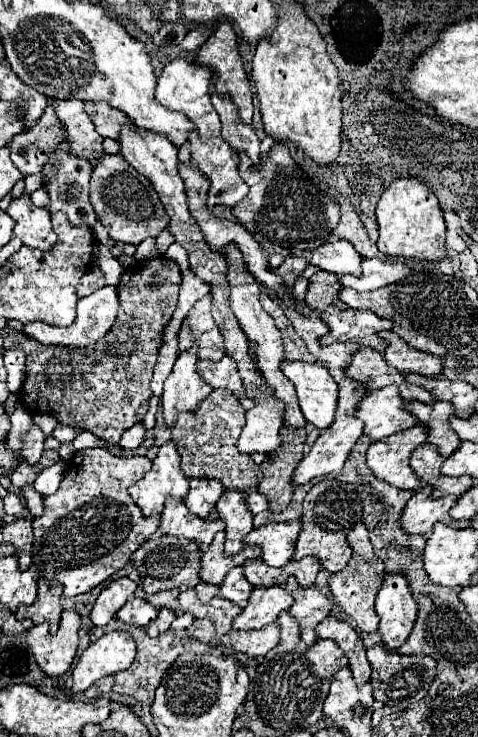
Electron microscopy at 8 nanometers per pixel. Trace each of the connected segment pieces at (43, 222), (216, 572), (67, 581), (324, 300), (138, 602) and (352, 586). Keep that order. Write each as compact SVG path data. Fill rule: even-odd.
M23 194L21 198L13 198L7 208L7 214L15 220L13 232L17 238L21 238L25 246L37 250L53 248L57 234L51 228L49 210L33 206L29 194Z
M217 532L209 550L203 554L201 580L209 584L221 584L227 572L233 568L233 558L225 556L223 544L225 544L225 532Z
M105 448L79 450L69 460L67 476L61 482L59 490L43 498L45 514L33 520L33 532L35 532L33 568L37 570L37 574L49 578L49 582L61 582L65 586L65 596L77 596L93 590L109 576L113 576L117 570L121 570L131 560L133 552L157 532L161 522L159 514L145 516L127 492L127 488L139 478L143 478L143 474L149 468L151 460L145 456L117 458L109 454Z
M317 272L311 278L311 286L307 290L305 296L305 304L315 312L325 312L331 304L339 306L339 308L347 308L341 300L339 300L339 290L341 290L341 282L337 274L331 272ZM331 288L333 288L333 298L331 298Z
M129 598L127 604L117 612L117 618L125 624L133 626L147 626L151 620L157 618L157 608L141 598Z
M357 524L349 536L347 536L347 542L351 544L353 548L353 558L349 560L349 564L333 574L329 578L329 588L333 592L333 598L337 600L339 608L351 618L359 630L363 630L363 634L367 632L375 632L377 626L379 626L379 616L375 612L374 601L377 595L377 590L381 588L381 580L385 578L385 566L383 562L379 560L379 556L375 554L371 542L369 542L369 536L367 536L367 528L363 524ZM359 542L361 542L361 548L363 548L363 560L359 559ZM381 578L381 580L379 580Z

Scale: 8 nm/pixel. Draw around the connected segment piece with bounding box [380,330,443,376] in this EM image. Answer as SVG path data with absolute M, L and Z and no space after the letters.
M390 330L381 332L380 337L389 342L389 346L385 350L385 360L391 366L395 366L401 374L439 376L443 372L443 362L439 356L431 356L431 354L425 354L421 350L415 350L415 348L407 346L405 340L399 340L397 346L393 346L391 342L395 342L398 336Z

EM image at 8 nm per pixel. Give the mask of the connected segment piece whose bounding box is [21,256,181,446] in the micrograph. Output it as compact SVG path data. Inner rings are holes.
M157 256L149 260L137 260L125 270L121 282L117 284L121 306L113 328L95 346L73 348L73 346L45 346L31 338L31 352L27 352L27 380L21 392L21 404L33 414L47 412L53 414L61 424L81 426L81 430L93 432L113 446L119 446L121 434L131 426L143 422L149 398L153 396L149 382L153 376L153 366L161 348L161 338L167 322L171 320L181 286L179 266L167 256Z

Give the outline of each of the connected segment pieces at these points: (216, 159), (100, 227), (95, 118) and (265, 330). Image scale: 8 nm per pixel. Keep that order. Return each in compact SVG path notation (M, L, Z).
M177 58L177 60L171 60L163 68L161 78L157 82L155 98L157 98L159 104L167 106L169 110L183 112L195 124L195 128L197 128L197 132L193 136L189 134L191 162L199 170L203 170L203 174L211 182L207 204L209 206L215 206L215 204L235 206L237 202L241 202L247 196L249 188L247 188L247 184L243 182L243 178L237 172L237 162L233 160L231 146L221 138L221 122L219 122L219 114L215 112L215 108L211 104L209 82L211 82L211 68L195 64L195 62L187 62L183 58Z
M99 220L95 222L95 226L93 226L93 232L95 232L95 236L97 236L97 242L101 242L103 246L109 246L109 248L113 248L113 246L117 246L117 244L119 244L117 240L109 238L109 226L101 224Z
M85 102L85 112L89 114L91 122L95 124L95 130L103 138L117 140L121 126L135 126L125 112L109 108L109 104L105 104L105 102L103 104L101 102Z
M229 244L229 246L225 246L225 260L229 262L229 270L227 270L227 278L229 278L229 286L231 286L231 310L233 310L233 314L237 316L237 320L239 320L239 324L241 324L241 328L243 328L243 332L247 334L247 338L251 340L251 342L255 342L255 354L257 354L257 366L259 366L259 370L263 372L263 376L265 376L265 380L267 380L267 384L271 384L273 386L273 390L275 390L275 396L279 398L279 400L283 400L285 402L285 426L293 426L293 428L305 428L307 426L307 422L305 422L305 418L303 418L303 414L301 414L301 408L299 408L299 404L297 404L297 394L295 394L295 386L293 386L293 382L281 372L281 362L285 360L285 356L283 356L283 340L281 340L281 332L279 332L279 328L275 326L275 322L273 322L273 318L261 308L261 302L259 302L259 284L255 282L255 278L247 272L247 266L245 266L245 262L243 262L243 258L241 258L241 252L239 252L239 248L235 246L235 244Z

